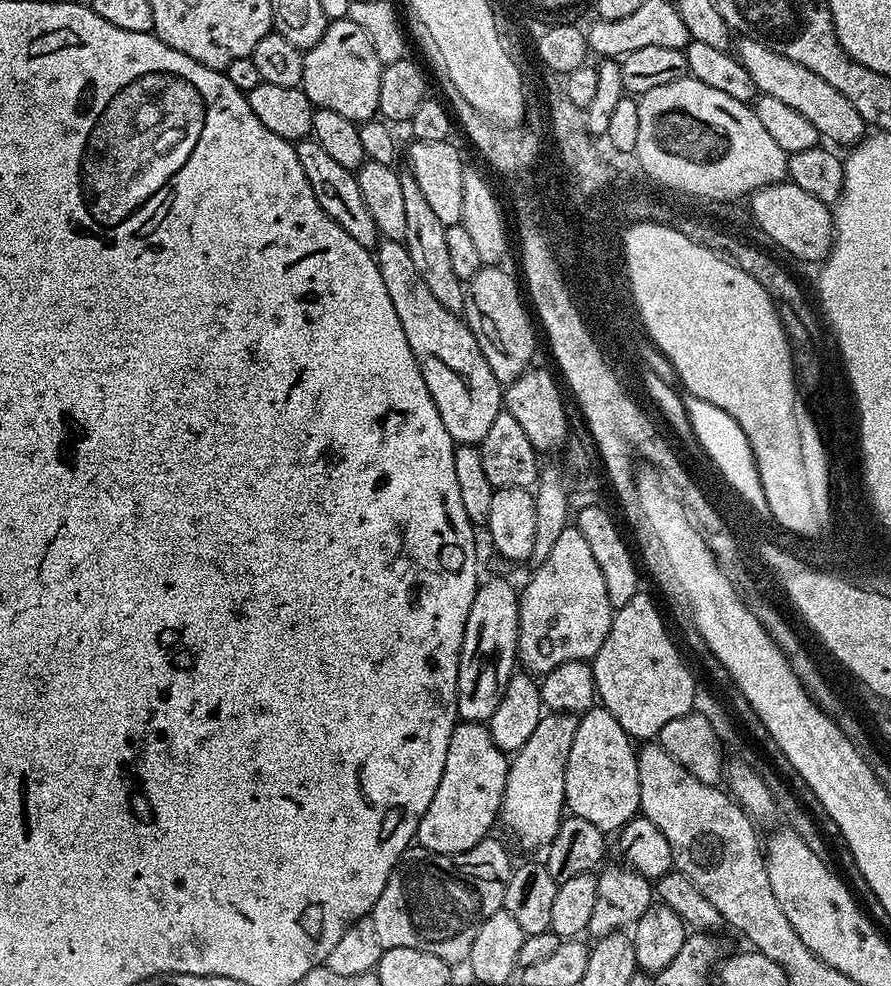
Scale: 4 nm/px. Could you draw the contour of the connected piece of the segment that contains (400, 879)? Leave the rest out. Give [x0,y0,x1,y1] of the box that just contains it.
[370,838,514,966]

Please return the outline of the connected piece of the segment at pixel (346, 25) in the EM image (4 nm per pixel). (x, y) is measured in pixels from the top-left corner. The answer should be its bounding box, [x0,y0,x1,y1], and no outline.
[302,19,382,122]

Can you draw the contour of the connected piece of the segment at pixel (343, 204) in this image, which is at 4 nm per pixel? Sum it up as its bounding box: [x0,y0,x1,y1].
[295,138,382,250]

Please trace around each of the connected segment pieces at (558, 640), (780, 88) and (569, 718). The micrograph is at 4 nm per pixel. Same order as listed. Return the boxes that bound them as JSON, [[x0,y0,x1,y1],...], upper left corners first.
[[519,526,614,674],[734,38,866,146],[498,711,578,849]]

